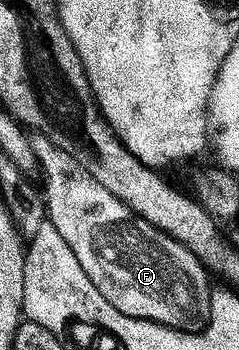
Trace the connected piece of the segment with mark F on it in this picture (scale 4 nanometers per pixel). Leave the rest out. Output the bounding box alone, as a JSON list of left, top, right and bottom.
[33,140,215,332]

